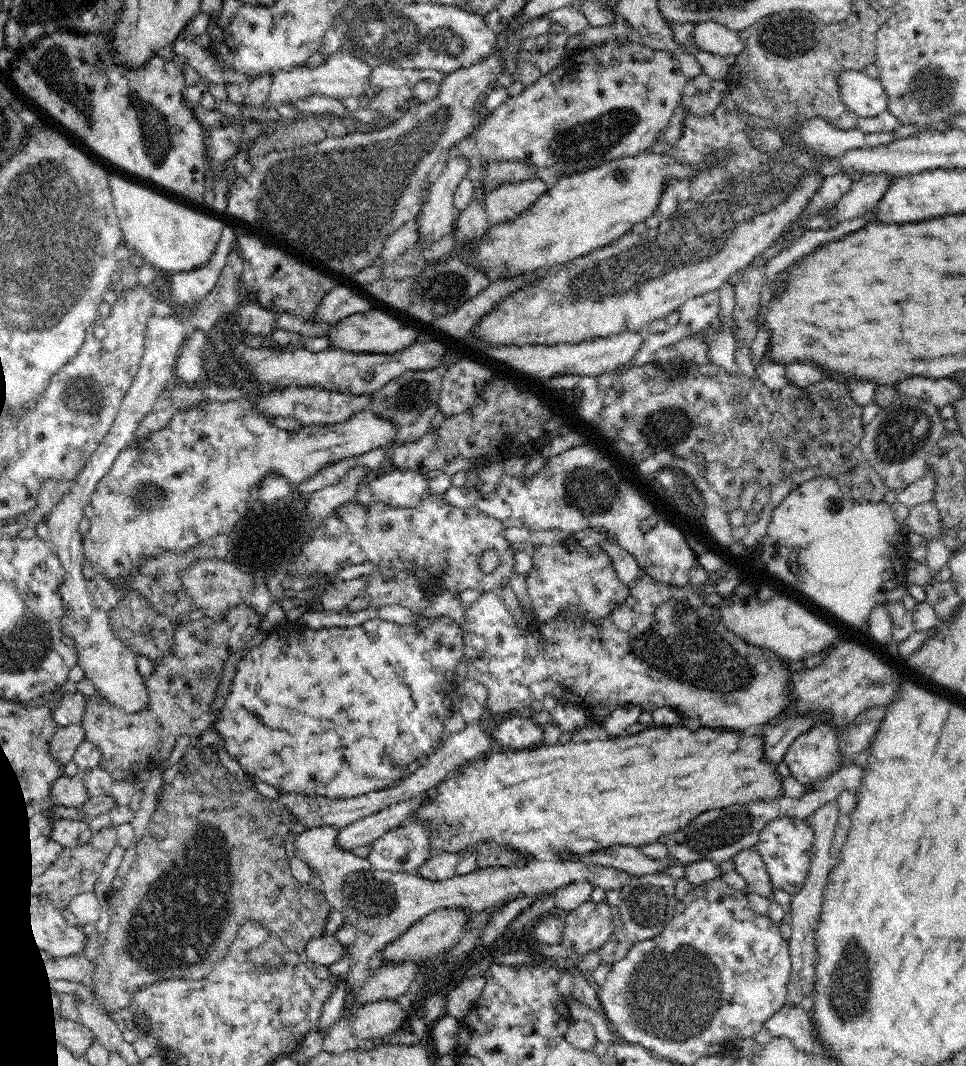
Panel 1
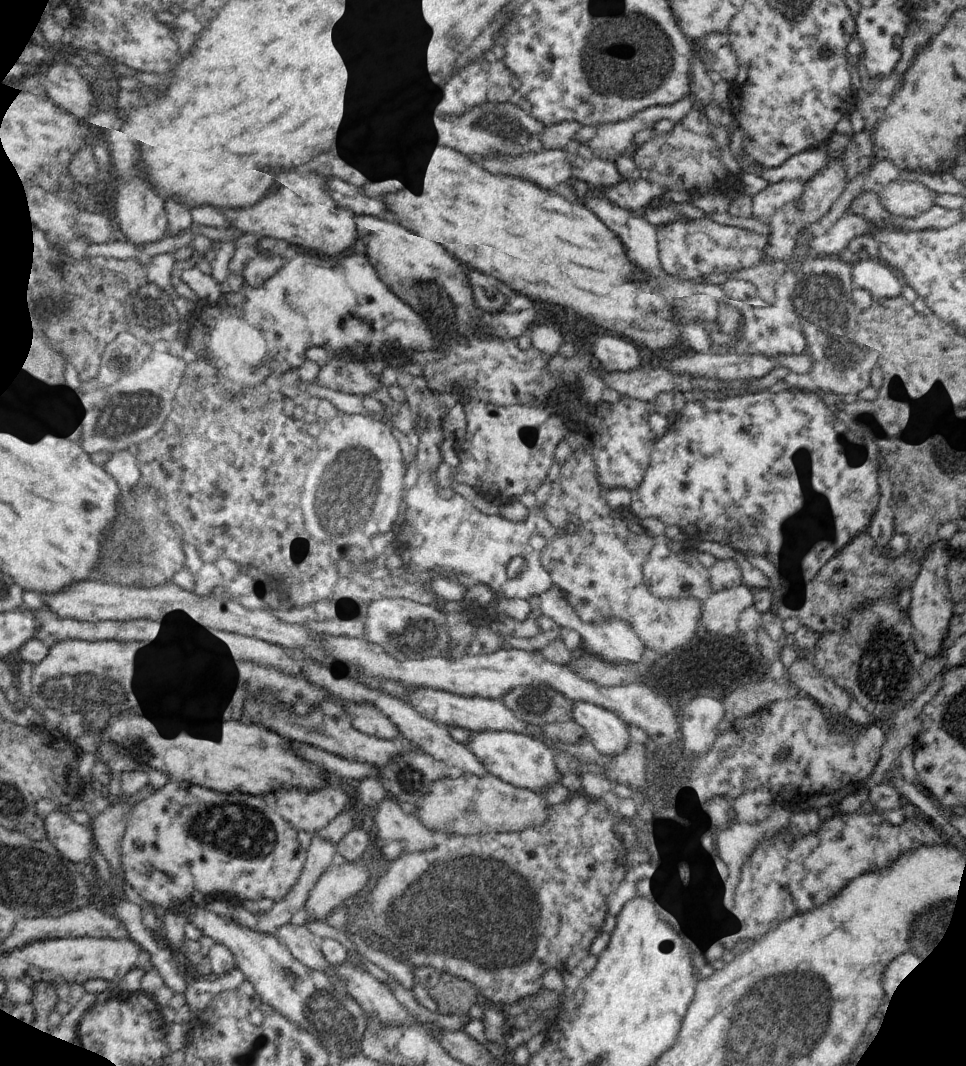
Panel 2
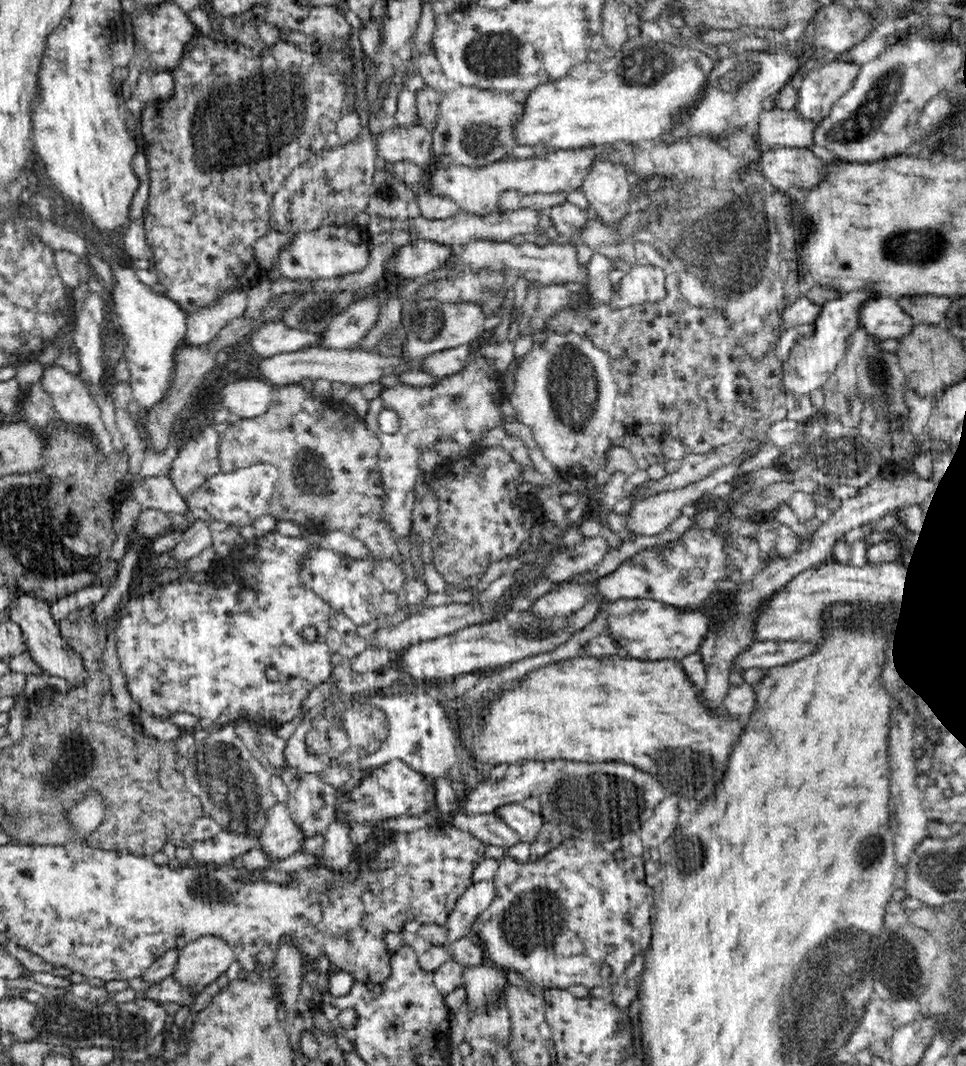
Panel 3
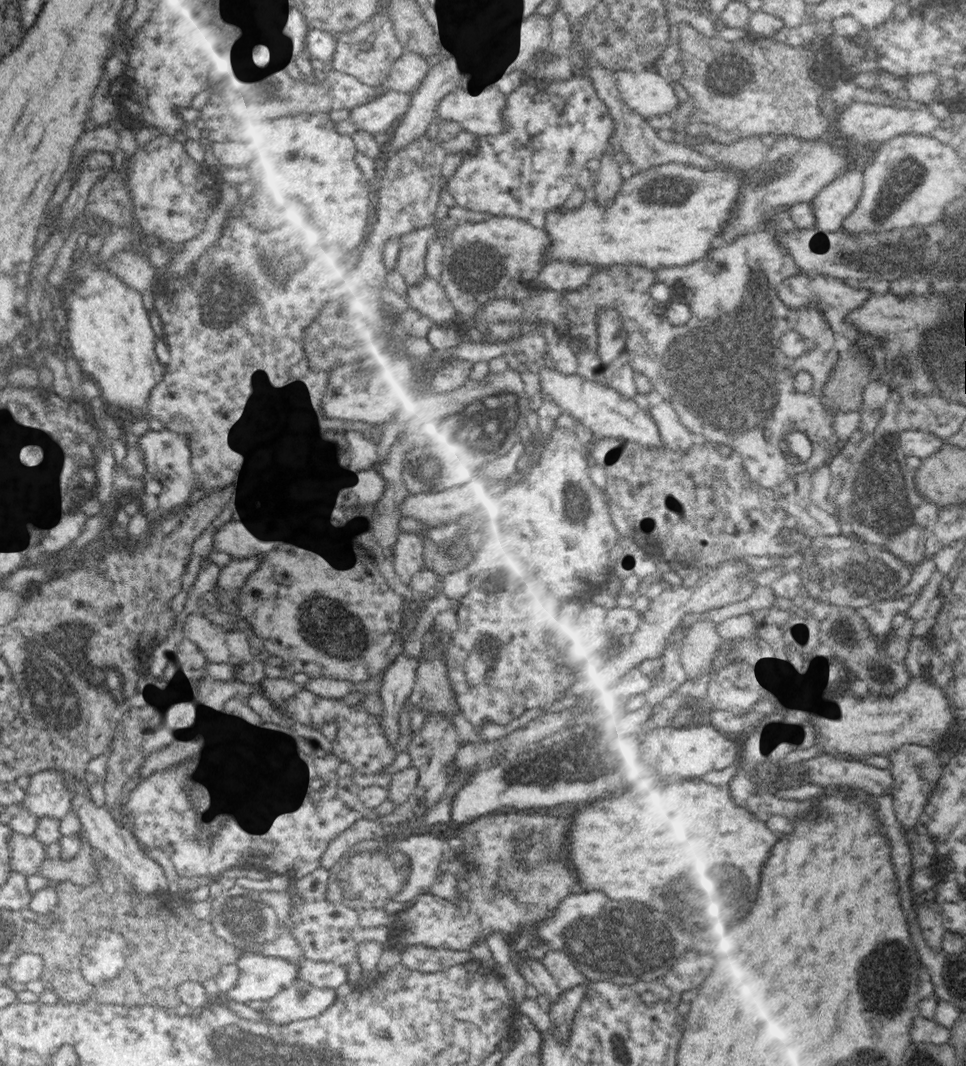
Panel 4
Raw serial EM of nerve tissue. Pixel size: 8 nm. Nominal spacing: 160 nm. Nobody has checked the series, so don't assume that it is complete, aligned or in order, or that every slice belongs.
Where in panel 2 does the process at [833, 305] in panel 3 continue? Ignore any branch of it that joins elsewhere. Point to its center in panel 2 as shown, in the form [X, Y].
[114, 417]

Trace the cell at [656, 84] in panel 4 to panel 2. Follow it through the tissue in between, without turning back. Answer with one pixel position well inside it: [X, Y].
[74, 842]

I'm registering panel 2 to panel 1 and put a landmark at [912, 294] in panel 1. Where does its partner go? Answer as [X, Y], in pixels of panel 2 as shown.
[51, 523]

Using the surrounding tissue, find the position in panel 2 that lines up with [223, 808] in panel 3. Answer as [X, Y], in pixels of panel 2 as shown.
[830, 310]

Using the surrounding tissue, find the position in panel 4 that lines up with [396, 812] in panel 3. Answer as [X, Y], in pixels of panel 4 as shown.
[416, 955]

